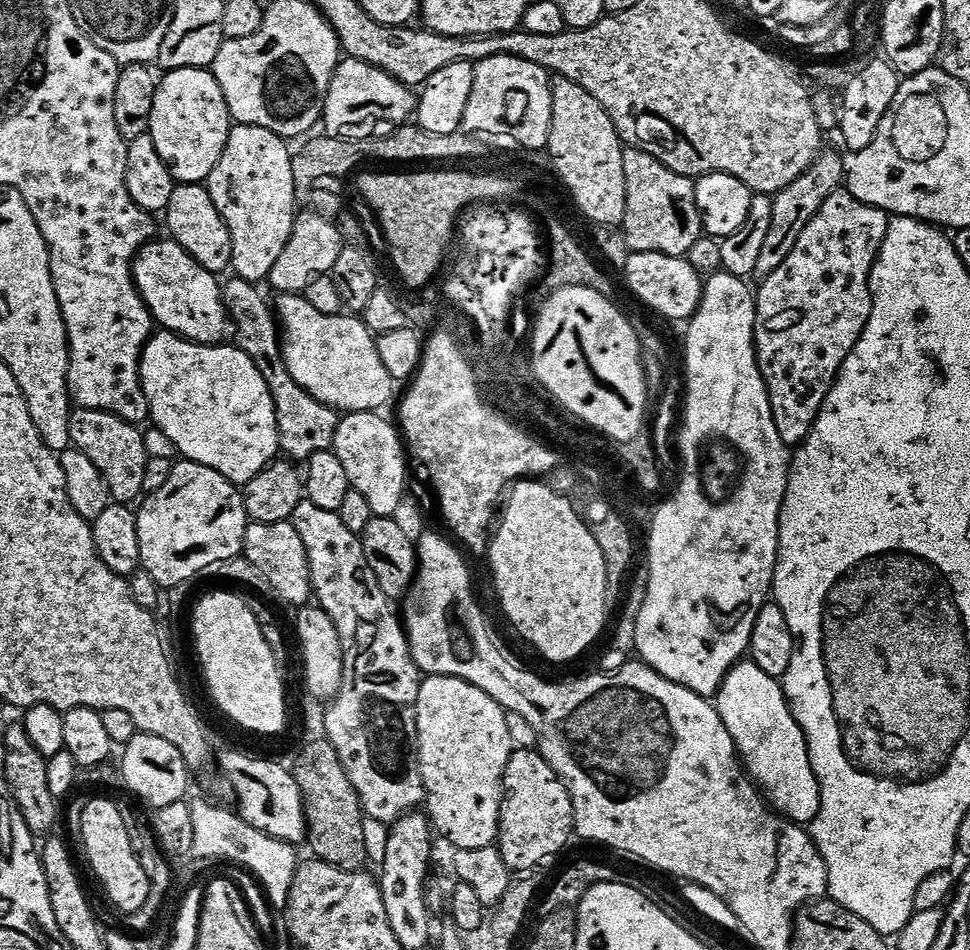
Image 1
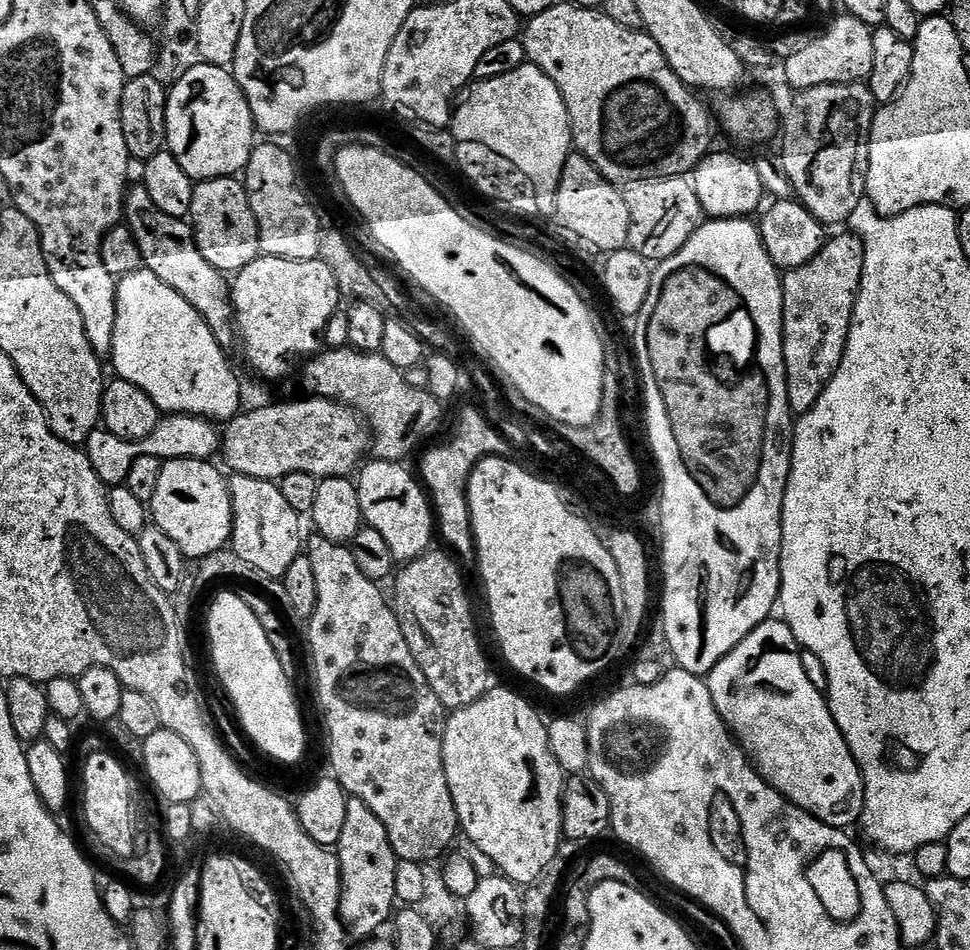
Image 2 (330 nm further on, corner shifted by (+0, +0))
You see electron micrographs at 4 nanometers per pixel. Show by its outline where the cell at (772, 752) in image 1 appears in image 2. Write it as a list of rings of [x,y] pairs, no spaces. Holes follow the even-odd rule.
[[[769,618],[715,664],[706,683],[718,714],[760,777],[794,806],[806,810],[823,824],[844,830],[849,827],[847,824],[858,820],[857,813],[863,809],[864,779],[850,746],[834,722],[825,693],[806,678],[800,653],[790,626],[783,619]]]

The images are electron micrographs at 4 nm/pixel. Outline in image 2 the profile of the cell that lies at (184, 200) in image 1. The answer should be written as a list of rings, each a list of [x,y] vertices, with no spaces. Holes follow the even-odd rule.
[[[219,176],[213,180],[199,181],[192,190],[192,211],[190,213],[192,231],[196,234],[196,245],[202,250],[202,258],[210,262],[219,272],[235,274],[245,268],[260,252],[260,237],[256,235],[256,219],[250,210],[248,194],[239,179]]]

